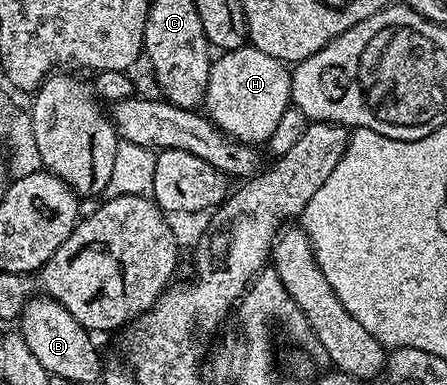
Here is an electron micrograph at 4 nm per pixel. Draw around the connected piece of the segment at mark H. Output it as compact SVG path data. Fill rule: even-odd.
M251 44L237 50L225 50L219 57L209 68L209 84L202 103L207 117L222 133L239 142L267 143L274 128L278 128L278 120L282 120L282 112L290 109L292 75L289 67Z

